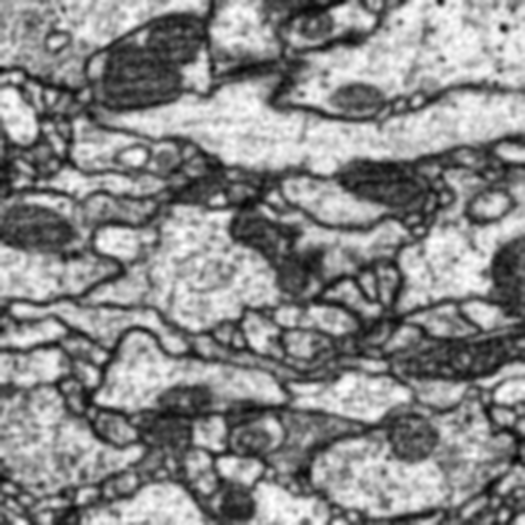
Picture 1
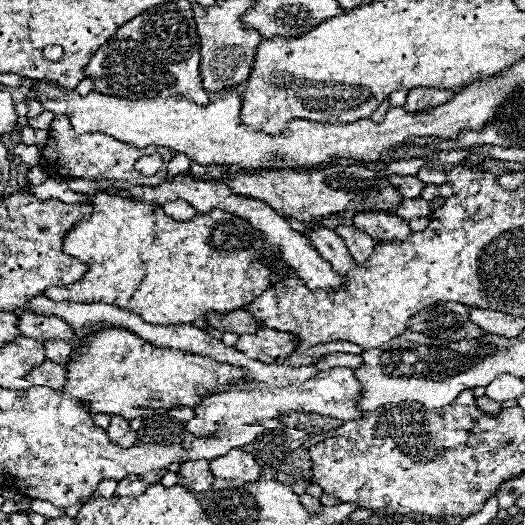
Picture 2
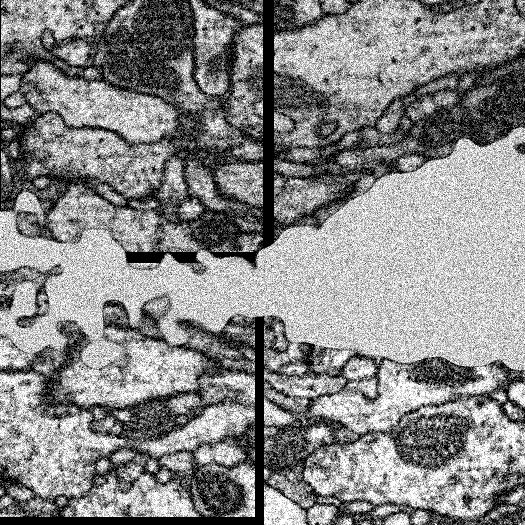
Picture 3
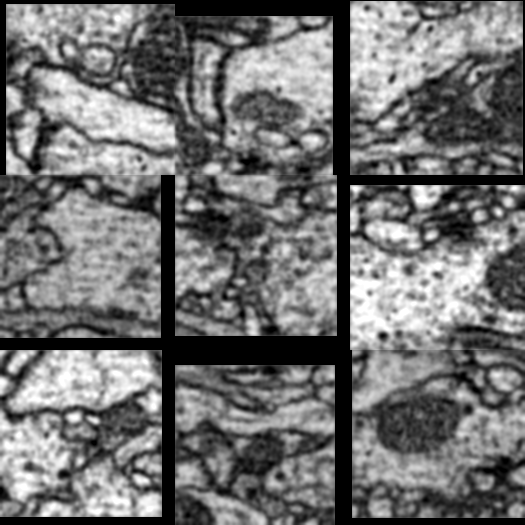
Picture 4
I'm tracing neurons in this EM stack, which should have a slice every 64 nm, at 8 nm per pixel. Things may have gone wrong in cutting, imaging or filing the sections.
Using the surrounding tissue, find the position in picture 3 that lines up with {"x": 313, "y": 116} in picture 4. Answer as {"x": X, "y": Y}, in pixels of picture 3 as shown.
{"x": 325, "y": 102}

